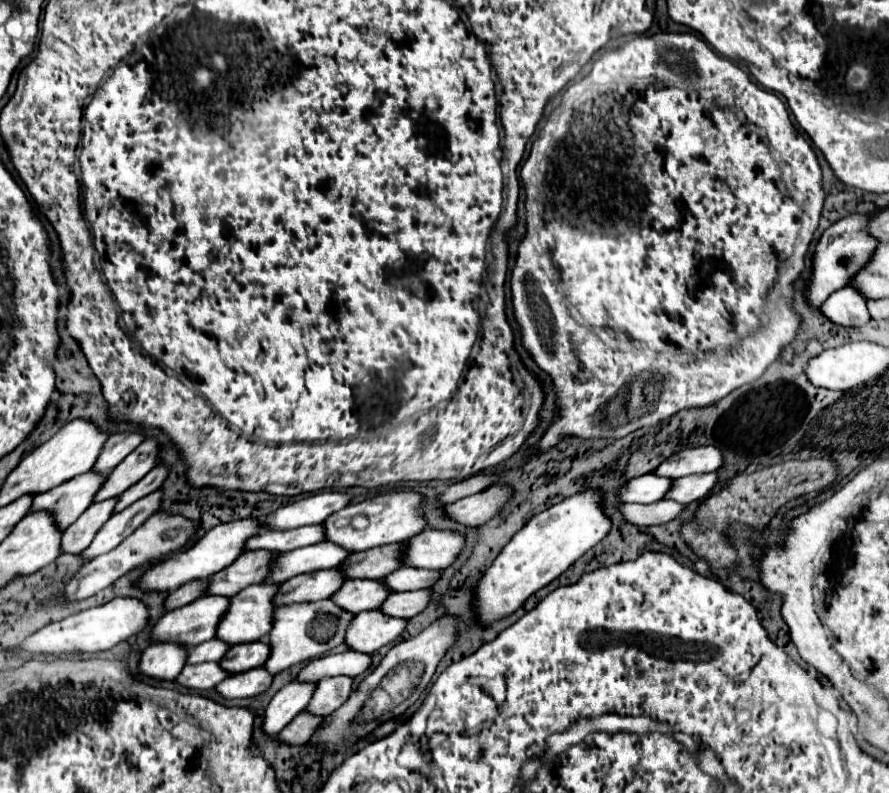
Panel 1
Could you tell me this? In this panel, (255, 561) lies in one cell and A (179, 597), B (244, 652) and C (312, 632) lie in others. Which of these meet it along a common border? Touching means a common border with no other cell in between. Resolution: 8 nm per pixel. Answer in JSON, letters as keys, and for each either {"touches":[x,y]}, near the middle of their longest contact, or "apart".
{"A":{"touches":[204,589]},"B":"apart","C":"apart"}

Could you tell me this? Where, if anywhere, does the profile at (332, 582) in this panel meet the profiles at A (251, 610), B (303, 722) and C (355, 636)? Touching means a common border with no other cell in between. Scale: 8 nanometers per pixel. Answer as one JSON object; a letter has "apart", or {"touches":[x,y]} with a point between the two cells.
{"A":{"touches":[273,597]},"B":"apart","C":"apart"}

